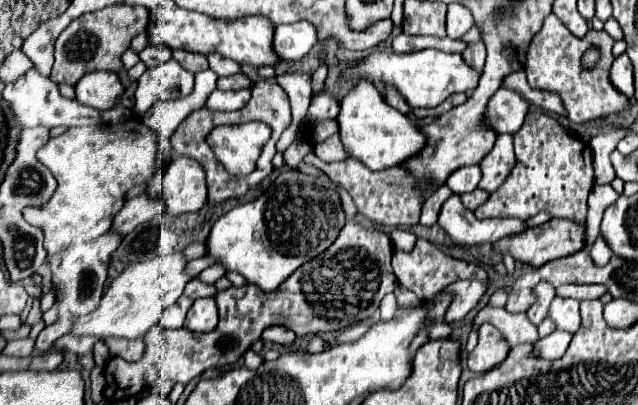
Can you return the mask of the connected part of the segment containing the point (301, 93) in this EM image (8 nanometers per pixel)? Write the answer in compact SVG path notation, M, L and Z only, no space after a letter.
M293 71L293 73L279 75L277 83L281 85L281 89L285 89L285 93L291 101L293 121L295 121L295 125L299 125L303 121L303 117L307 115L307 109L311 103L311 75L303 73L303 71Z

